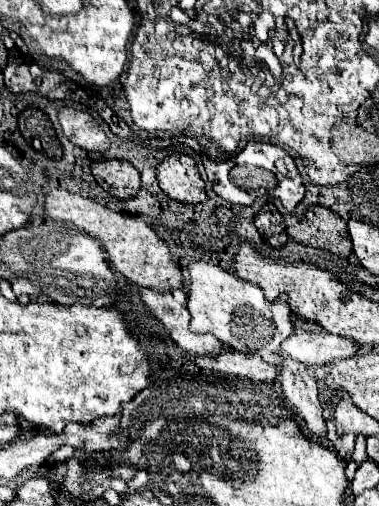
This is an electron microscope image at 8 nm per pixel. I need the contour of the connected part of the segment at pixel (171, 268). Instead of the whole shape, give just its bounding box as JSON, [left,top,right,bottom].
[44,189,184,293]

